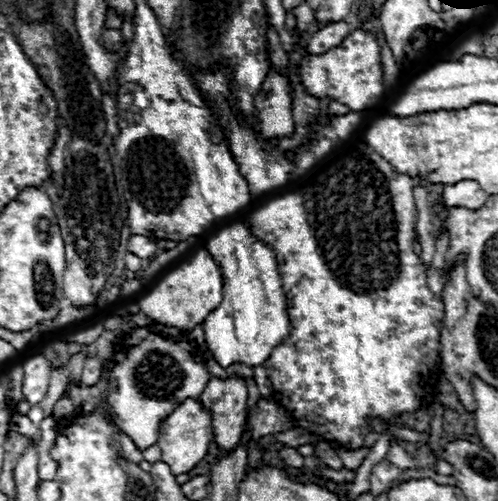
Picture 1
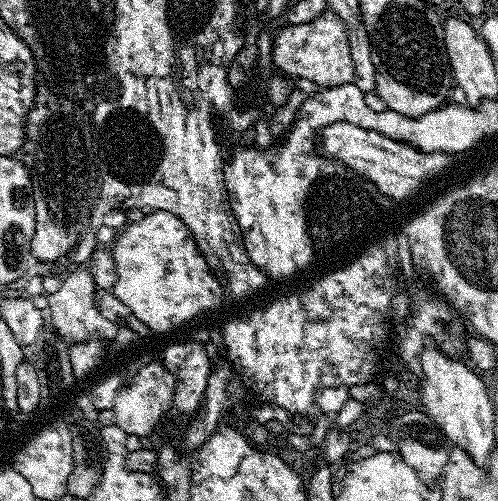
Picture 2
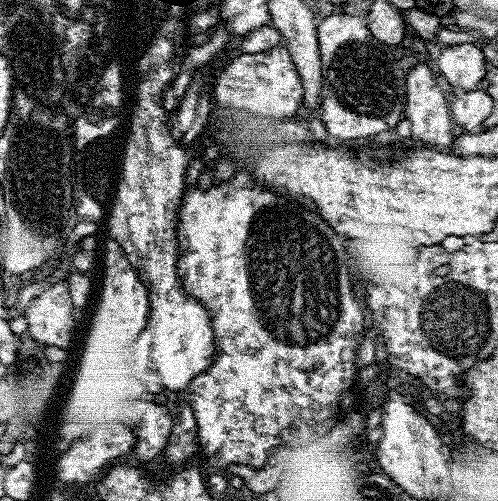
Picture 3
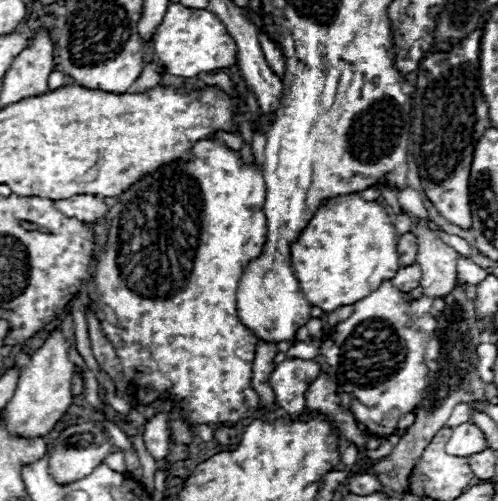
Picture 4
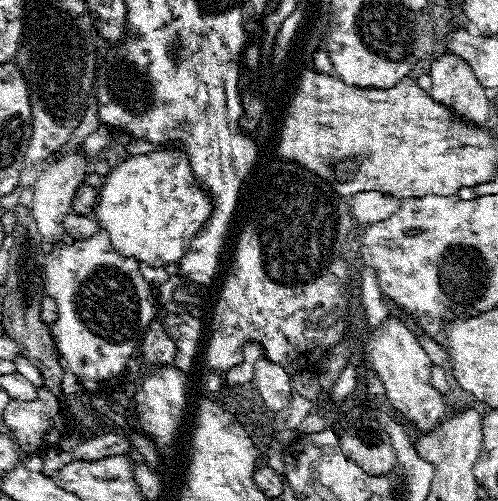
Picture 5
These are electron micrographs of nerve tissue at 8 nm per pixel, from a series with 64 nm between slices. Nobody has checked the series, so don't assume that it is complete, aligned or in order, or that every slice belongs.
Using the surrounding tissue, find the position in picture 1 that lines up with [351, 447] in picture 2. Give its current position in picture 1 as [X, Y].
[396, 470]

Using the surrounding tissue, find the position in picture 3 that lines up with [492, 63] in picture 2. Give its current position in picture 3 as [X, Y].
[445, 95]

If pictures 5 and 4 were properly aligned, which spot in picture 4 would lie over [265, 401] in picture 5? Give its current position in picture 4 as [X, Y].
[166, 446]

